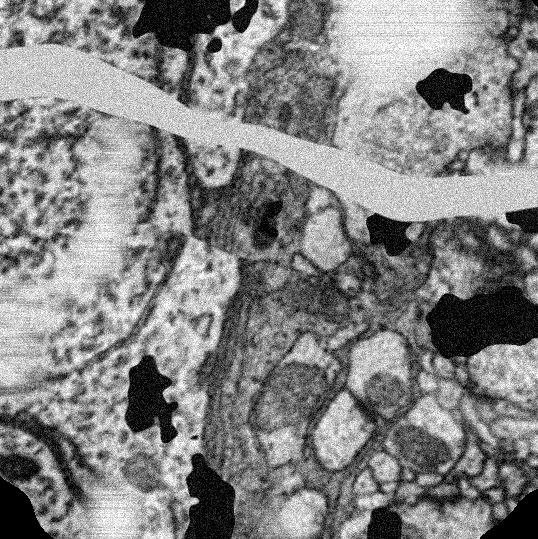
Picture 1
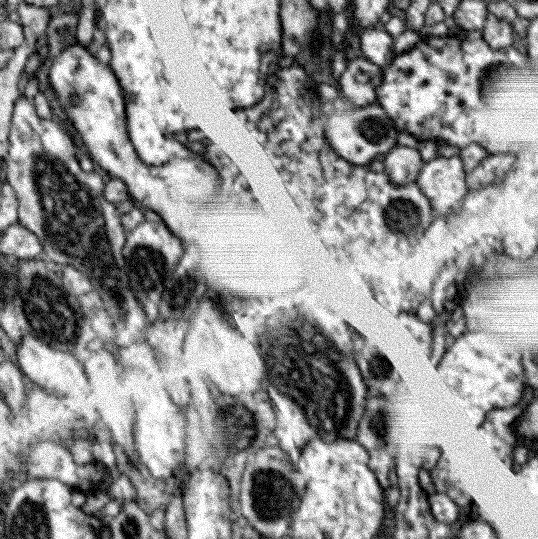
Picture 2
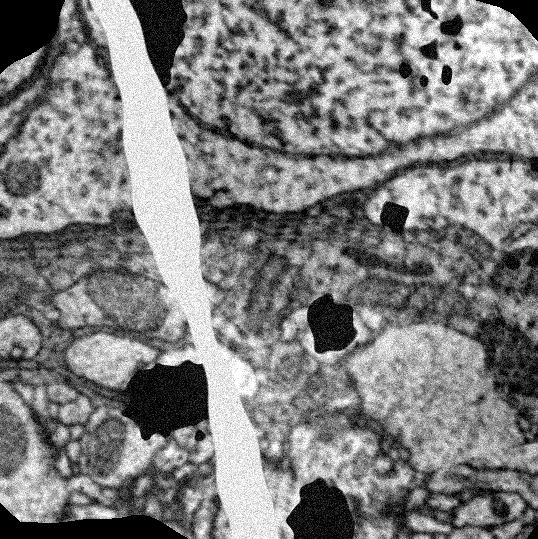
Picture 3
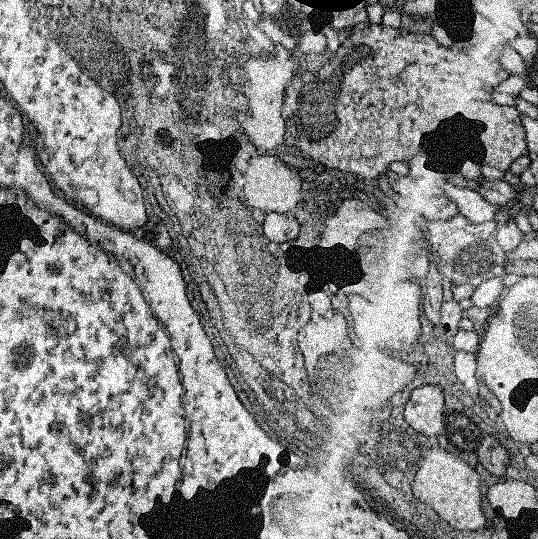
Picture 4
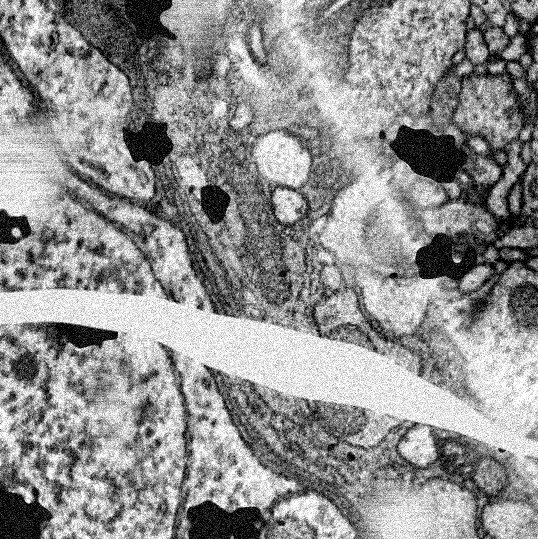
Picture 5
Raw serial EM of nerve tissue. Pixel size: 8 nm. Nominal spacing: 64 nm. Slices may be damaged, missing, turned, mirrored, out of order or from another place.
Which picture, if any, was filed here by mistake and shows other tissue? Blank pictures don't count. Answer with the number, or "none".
2

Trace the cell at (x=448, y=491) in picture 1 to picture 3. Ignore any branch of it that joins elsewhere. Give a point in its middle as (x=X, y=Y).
(x=62, y=465)

